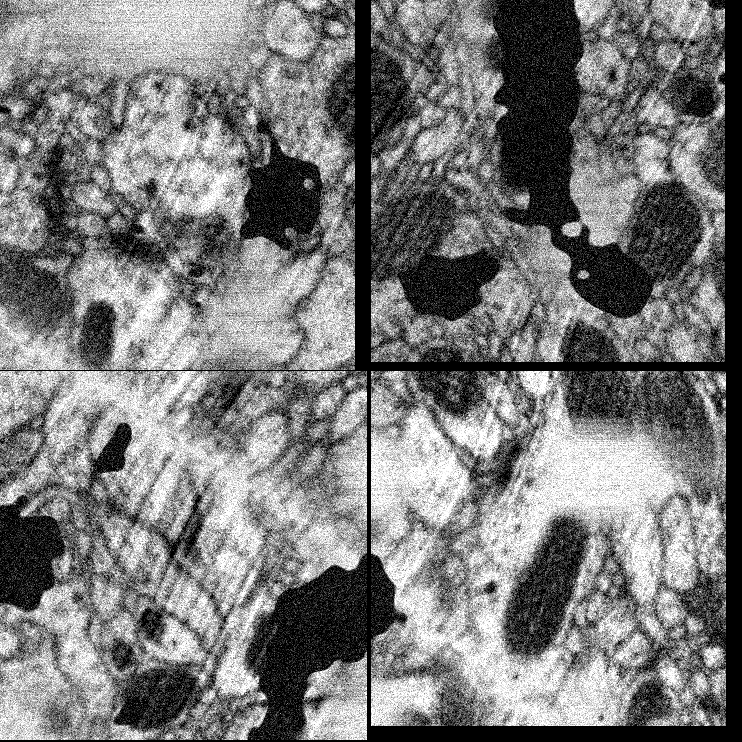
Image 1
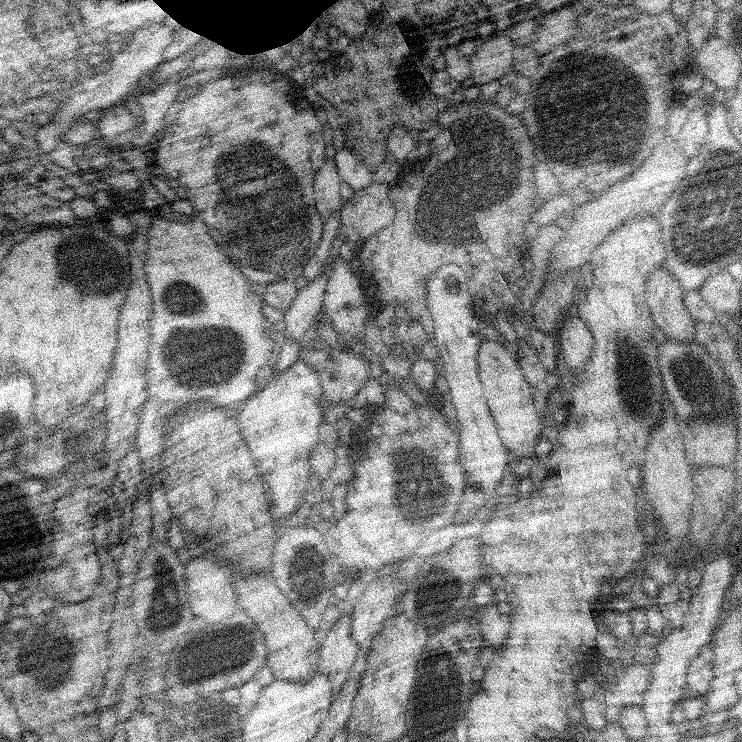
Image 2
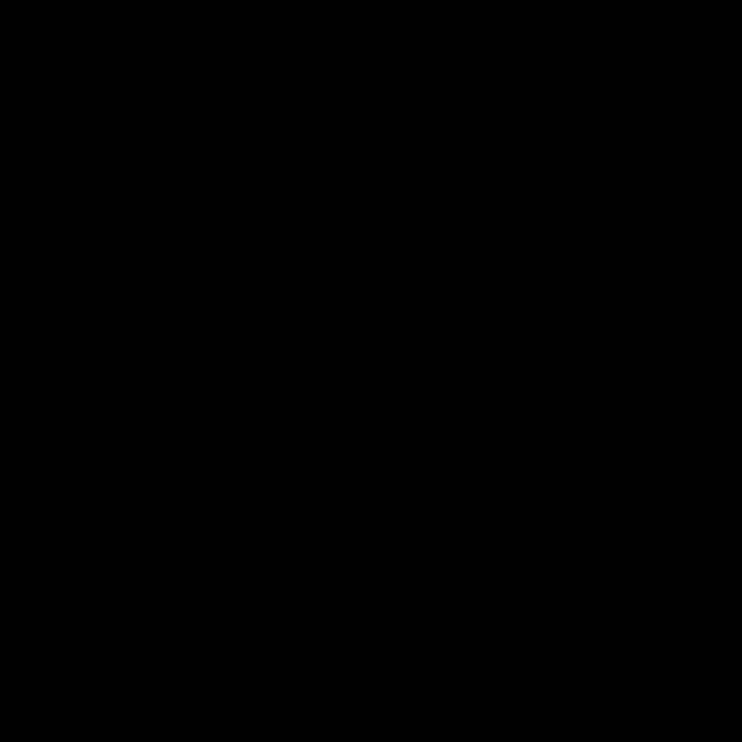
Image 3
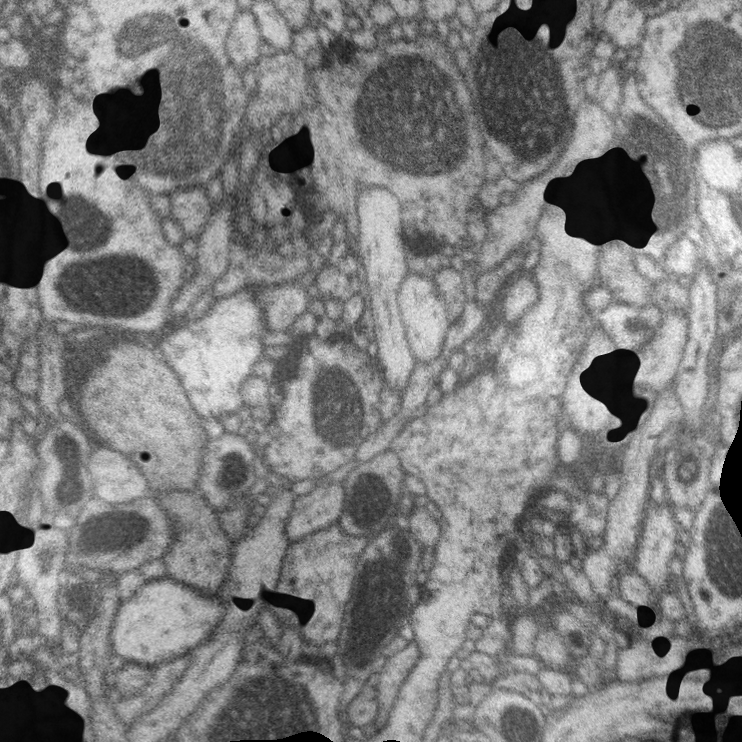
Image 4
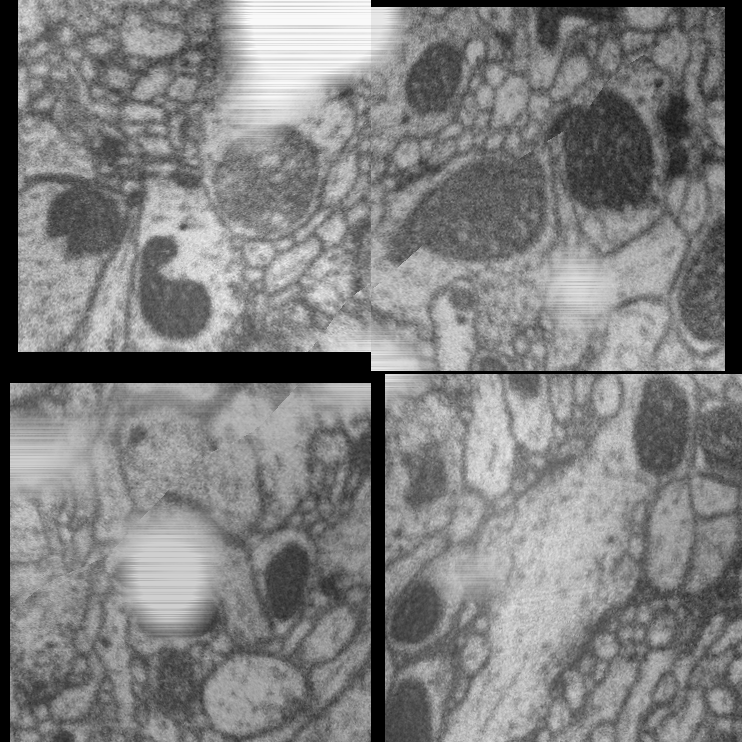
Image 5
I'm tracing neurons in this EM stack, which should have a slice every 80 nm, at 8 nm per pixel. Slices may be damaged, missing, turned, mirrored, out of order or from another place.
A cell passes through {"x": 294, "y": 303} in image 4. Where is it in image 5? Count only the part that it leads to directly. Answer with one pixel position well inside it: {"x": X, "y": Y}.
{"x": 336, "y": 334}

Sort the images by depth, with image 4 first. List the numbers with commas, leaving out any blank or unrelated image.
4, 2, 5, 1

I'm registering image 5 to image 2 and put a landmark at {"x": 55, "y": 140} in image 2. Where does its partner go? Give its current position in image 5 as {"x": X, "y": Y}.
{"x": 91, "y": 86}

